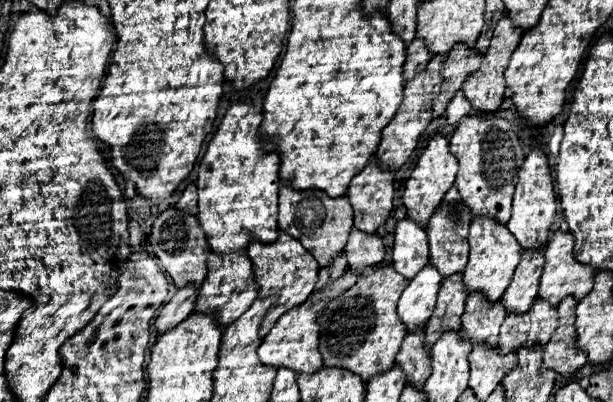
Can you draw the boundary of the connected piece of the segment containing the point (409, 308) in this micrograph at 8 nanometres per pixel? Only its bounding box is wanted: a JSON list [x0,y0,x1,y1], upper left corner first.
[399,264,443,330]

